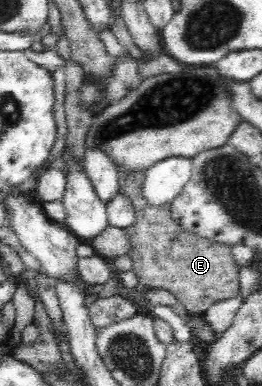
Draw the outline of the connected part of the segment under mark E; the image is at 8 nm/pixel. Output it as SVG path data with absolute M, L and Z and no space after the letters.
M119 171L119 191L130 198L136 211L134 228L125 230L131 244L128 252L133 261L131 271L139 279L136 290L165 289L193 315L205 313L217 301L239 295L238 264L230 246L198 238L186 231L171 218L170 204L150 207L141 194L144 178L144 171Z

